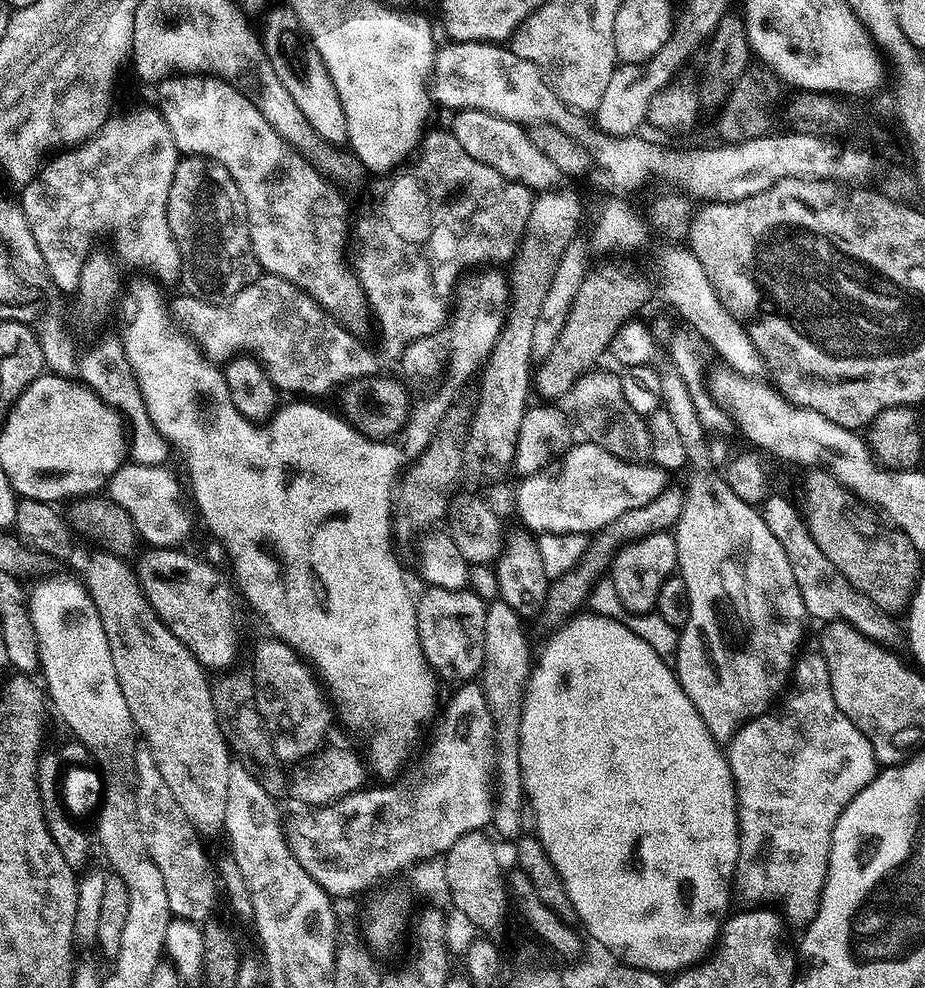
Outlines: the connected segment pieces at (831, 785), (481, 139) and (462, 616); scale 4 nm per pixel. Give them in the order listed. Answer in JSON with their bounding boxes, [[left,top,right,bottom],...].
[[726,650,878,930],[450,108,562,193],[416,586,484,682]]

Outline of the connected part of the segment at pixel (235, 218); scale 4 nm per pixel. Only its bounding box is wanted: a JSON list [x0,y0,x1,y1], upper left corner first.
[168,155,262,304]

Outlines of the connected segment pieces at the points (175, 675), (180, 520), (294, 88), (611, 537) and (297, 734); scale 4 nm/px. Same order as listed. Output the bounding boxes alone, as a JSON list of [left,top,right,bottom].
[[70,550,234,838],[106,462,188,548],[262,6,347,146],[534,487,684,630],[250,639,333,762]]

